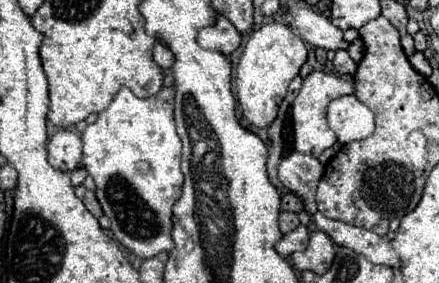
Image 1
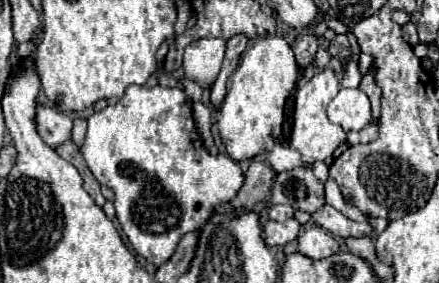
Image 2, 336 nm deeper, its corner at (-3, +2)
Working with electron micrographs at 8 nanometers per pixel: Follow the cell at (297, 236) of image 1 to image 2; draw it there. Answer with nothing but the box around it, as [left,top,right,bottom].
[263,218,301,246]

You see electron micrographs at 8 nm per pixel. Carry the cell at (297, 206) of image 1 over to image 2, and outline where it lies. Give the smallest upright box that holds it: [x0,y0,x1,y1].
[271,166,325,214]

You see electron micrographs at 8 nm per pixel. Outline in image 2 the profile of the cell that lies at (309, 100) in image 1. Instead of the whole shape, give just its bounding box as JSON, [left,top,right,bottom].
[291,68,347,164]

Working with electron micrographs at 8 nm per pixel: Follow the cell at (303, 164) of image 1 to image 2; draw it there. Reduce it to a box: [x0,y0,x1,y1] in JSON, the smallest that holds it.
[267,144,303,172]

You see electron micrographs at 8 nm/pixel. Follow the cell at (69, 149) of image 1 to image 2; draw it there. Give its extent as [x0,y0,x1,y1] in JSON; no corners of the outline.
[35,102,73,148]

